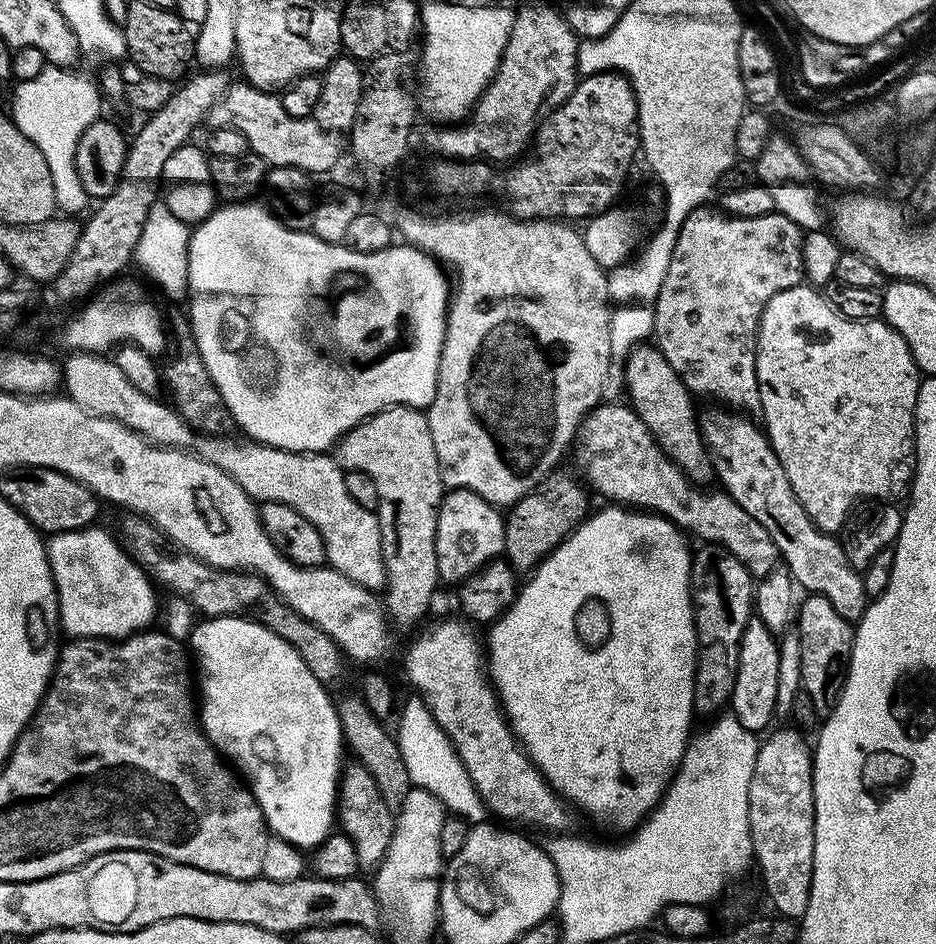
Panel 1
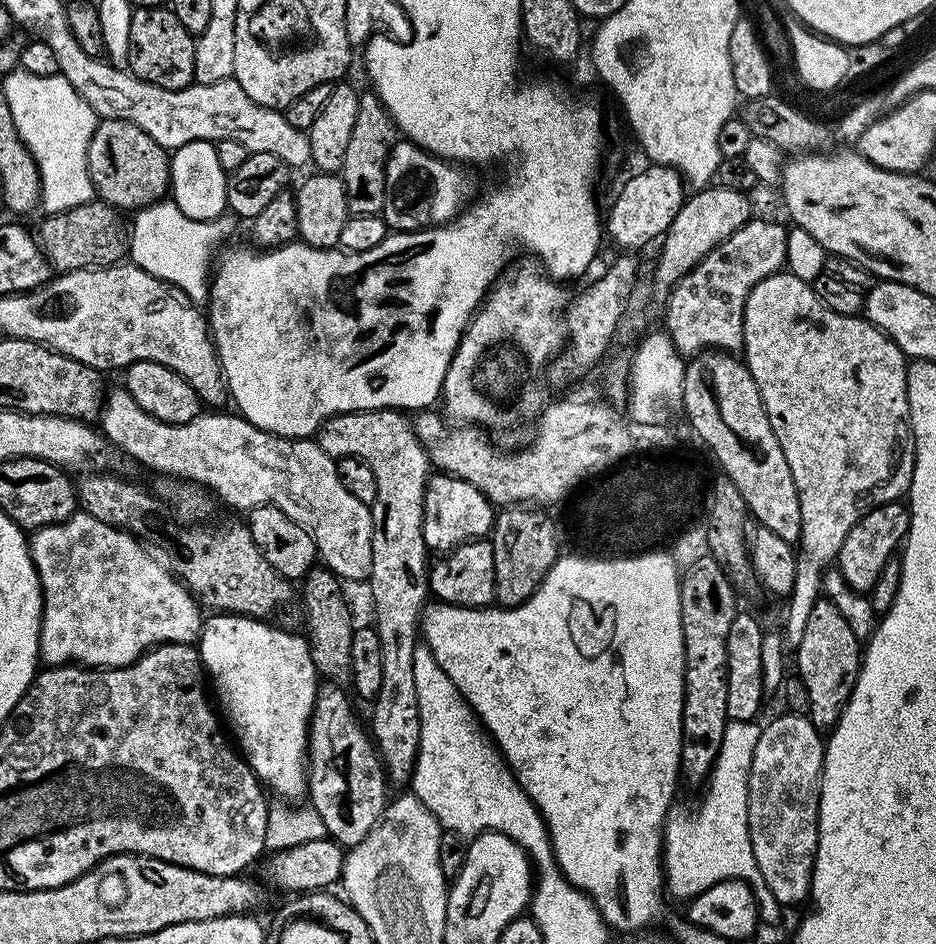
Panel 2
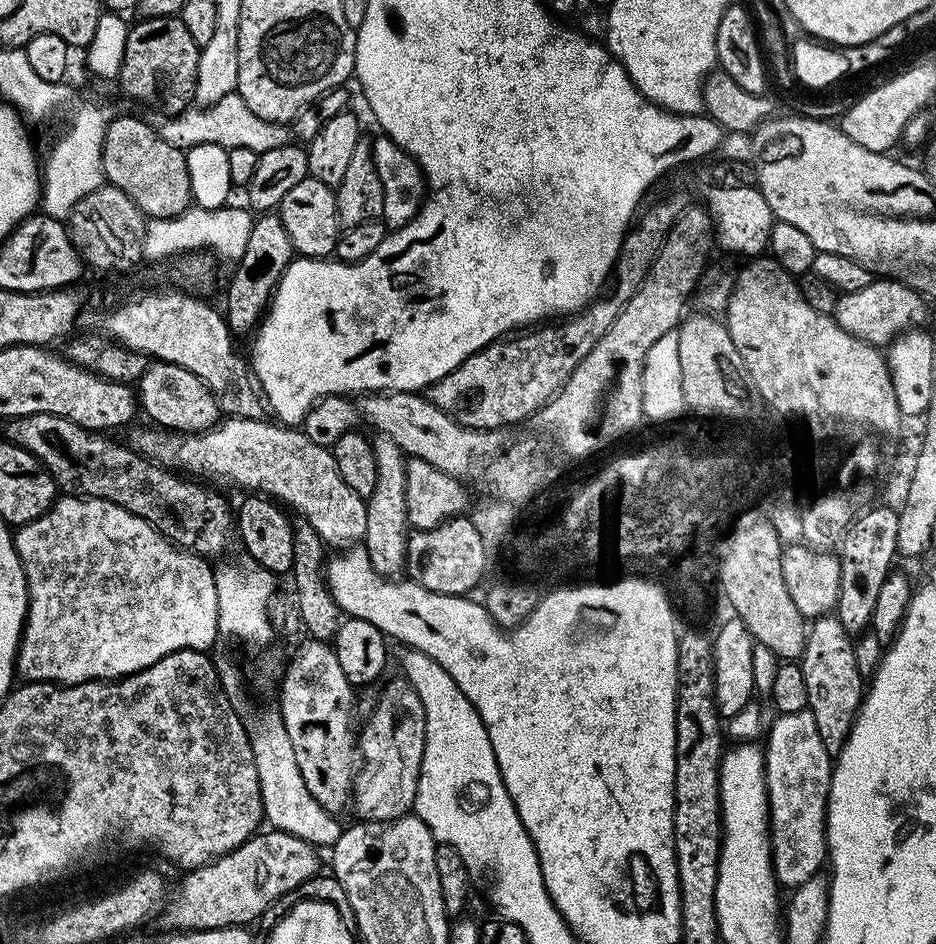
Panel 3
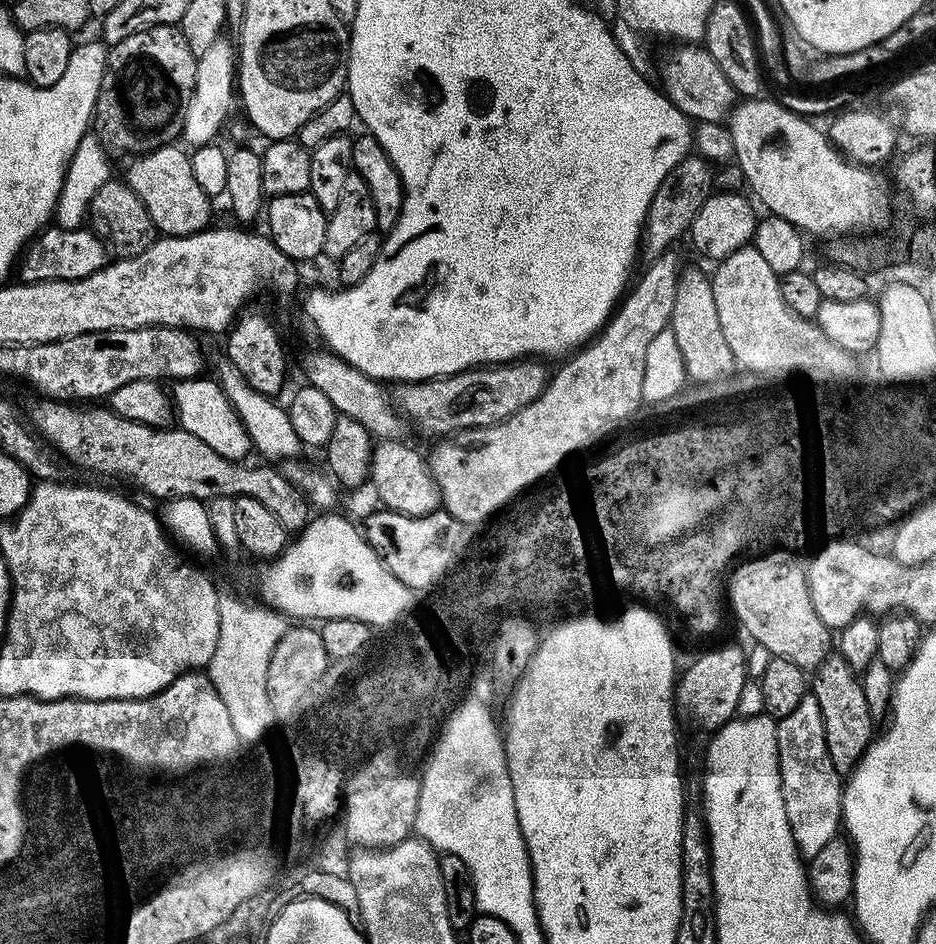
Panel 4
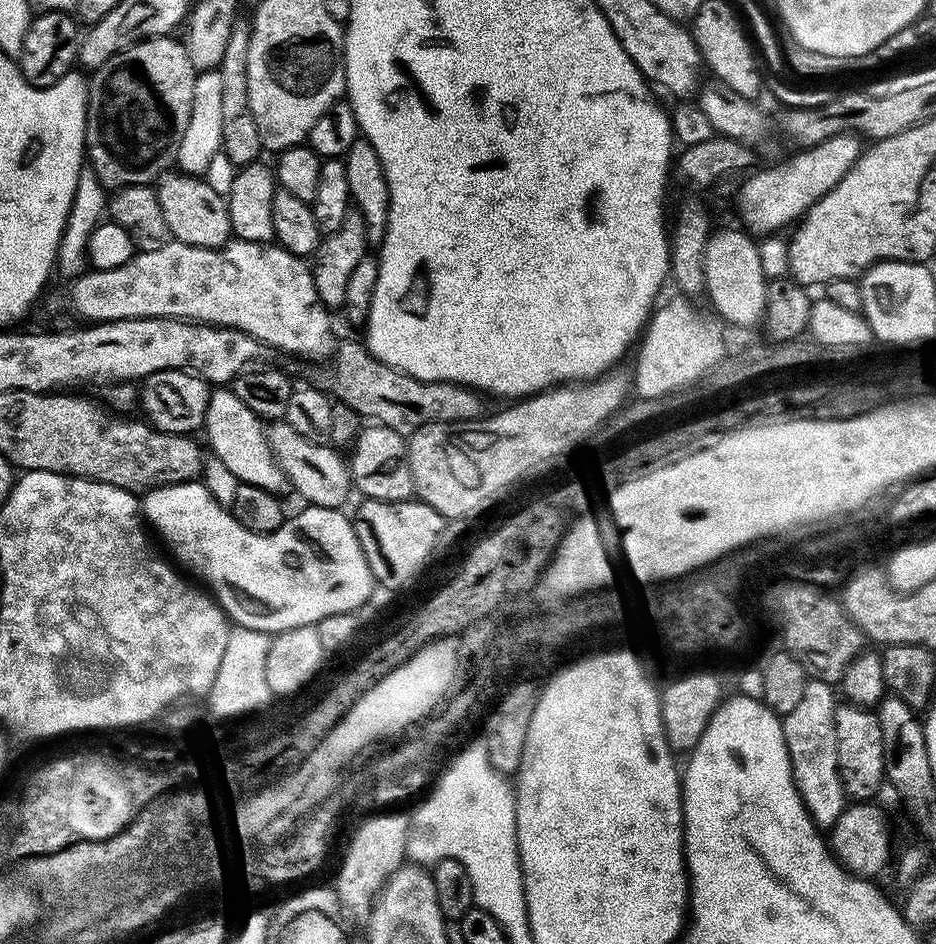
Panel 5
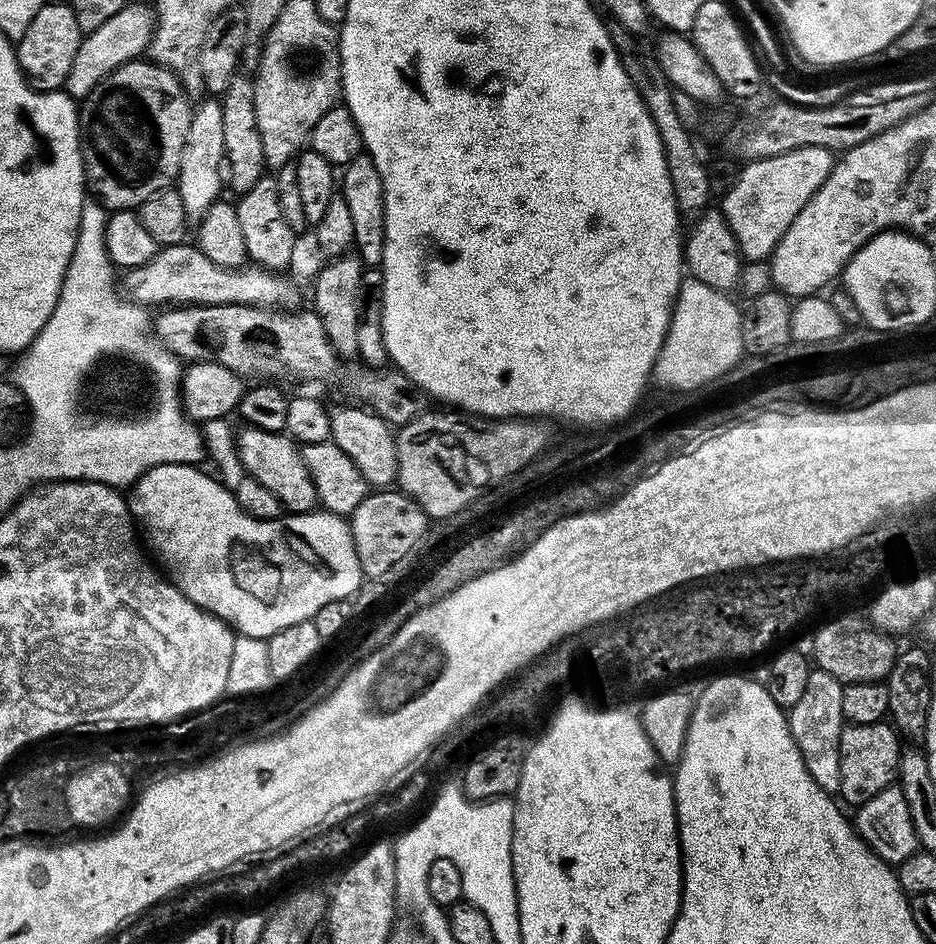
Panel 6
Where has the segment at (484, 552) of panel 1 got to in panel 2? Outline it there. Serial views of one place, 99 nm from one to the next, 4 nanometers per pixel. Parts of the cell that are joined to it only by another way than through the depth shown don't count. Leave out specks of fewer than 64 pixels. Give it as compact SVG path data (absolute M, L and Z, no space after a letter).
M447 474L429 475L422 502L422 538L429 553L447 554L472 540L485 539L491 533L493 519L492 501L470 486L470 482Z

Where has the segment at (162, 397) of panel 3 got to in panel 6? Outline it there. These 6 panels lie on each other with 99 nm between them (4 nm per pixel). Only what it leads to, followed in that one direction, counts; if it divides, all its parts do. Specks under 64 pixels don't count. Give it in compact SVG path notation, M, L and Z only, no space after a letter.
M244 426L239 429L236 446L245 473L262 482L262 486L266 486L266 490L270 490L270 494L274 494L274 498L278 498L289 513L310 512L317 507L316 487L310 478L304 453L301 445L291 436Z

